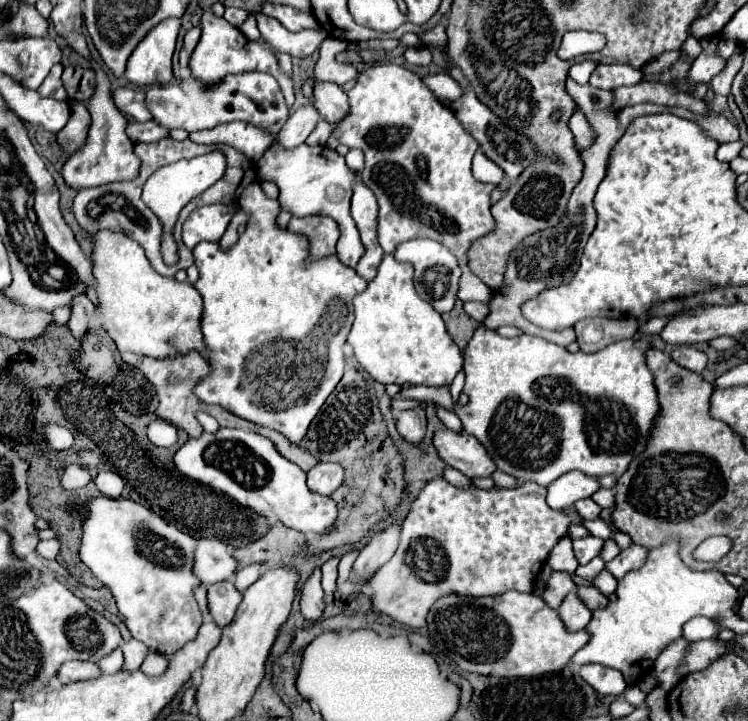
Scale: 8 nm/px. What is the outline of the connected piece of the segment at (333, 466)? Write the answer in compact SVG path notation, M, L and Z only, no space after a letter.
M318 463L308 471L308 487L320 495L332 495L344 481L344 469L338 463Z

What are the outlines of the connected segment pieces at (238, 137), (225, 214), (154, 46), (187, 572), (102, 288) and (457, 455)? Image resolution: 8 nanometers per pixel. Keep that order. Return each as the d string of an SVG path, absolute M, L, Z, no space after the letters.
M240 121L224 123L210 131L190 133L190 139L194 143L204 143L204 145L230 145L236 151L248 155L252 163L256 163L272 143L272 137L266 131Z
M208 205L192 211L182 225L182 239L188 249L200 241L220 241L238 205Z
M166 19L152 27L152 31L136 45L136 51L128 57L128 69L124 77L128 83L164 85L172 79L172 55L178 39L180 19Z
M92 499L90 509L82 519L82 527L84 537L80 547L80 559L90 567L92 575L112 591L132 637L162 655L174 655L180 647L192 641L202 625L202 615L194 599L194 589L202 583L192 573L196 539L182 533L174 525L168 525L160 515L130 499Z
M96 233L92 261L94 277L98 283L96 293L100 299L96 319L114 339L120 351L130 351L152 359L176 357L190 351L208 351L200 331L202 297L194 285L156 275L144 255L144 249L124 233Z
M440 429L434 435L434 447L444 463L462 471L470 479L490 477L496 471L496 465L492 459L488 459L484 447L480 447L480 441L468 433L460 435L448 429Z

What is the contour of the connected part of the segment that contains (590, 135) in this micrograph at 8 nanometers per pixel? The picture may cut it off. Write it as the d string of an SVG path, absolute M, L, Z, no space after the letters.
M576 111L572 115L572 119L570 119L570 131L576 137L576 147L588 149L594 143L594 137L596 135L594 135L594 131L592 131L592 127L590 127L590 123L588 123L588 119L586 119L584 113Z

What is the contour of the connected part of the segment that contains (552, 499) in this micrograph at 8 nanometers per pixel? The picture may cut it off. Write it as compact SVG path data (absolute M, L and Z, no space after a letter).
M570 471L548 485L546 503L552 509L566 509L584 497L592 497L598 489L600 481L596 477L588 477L580 471Z

